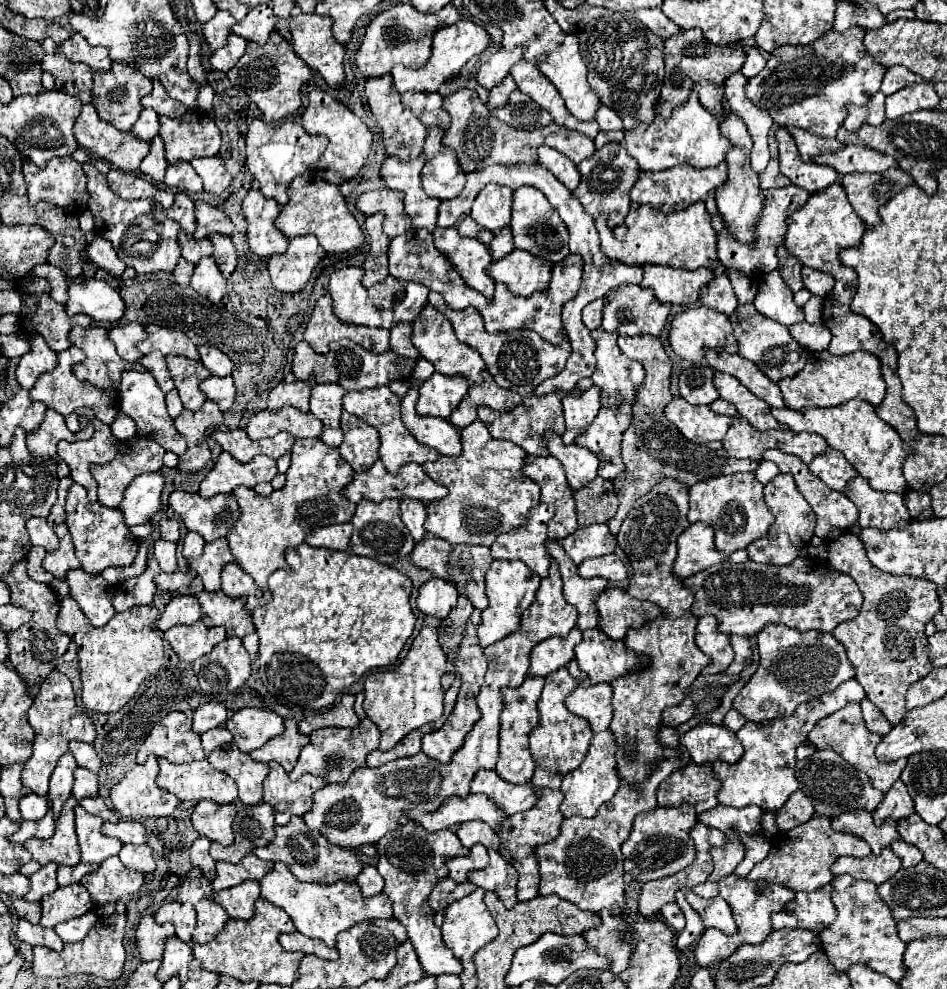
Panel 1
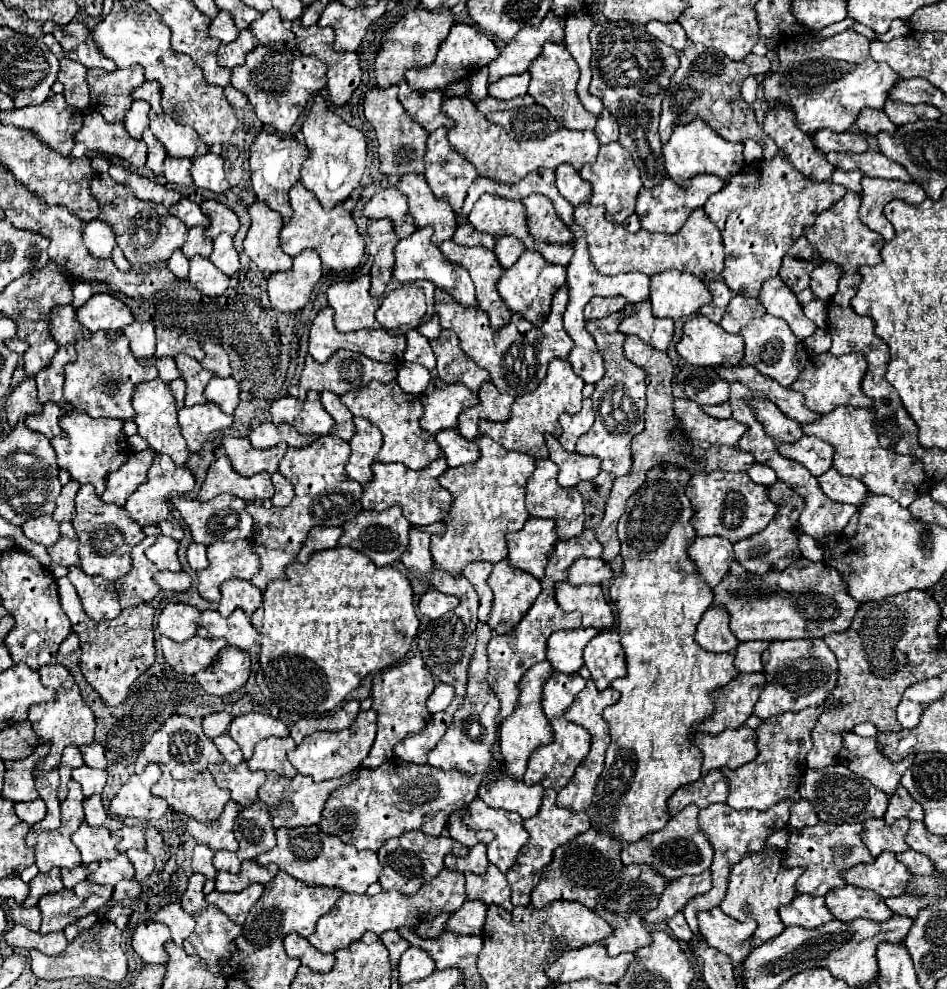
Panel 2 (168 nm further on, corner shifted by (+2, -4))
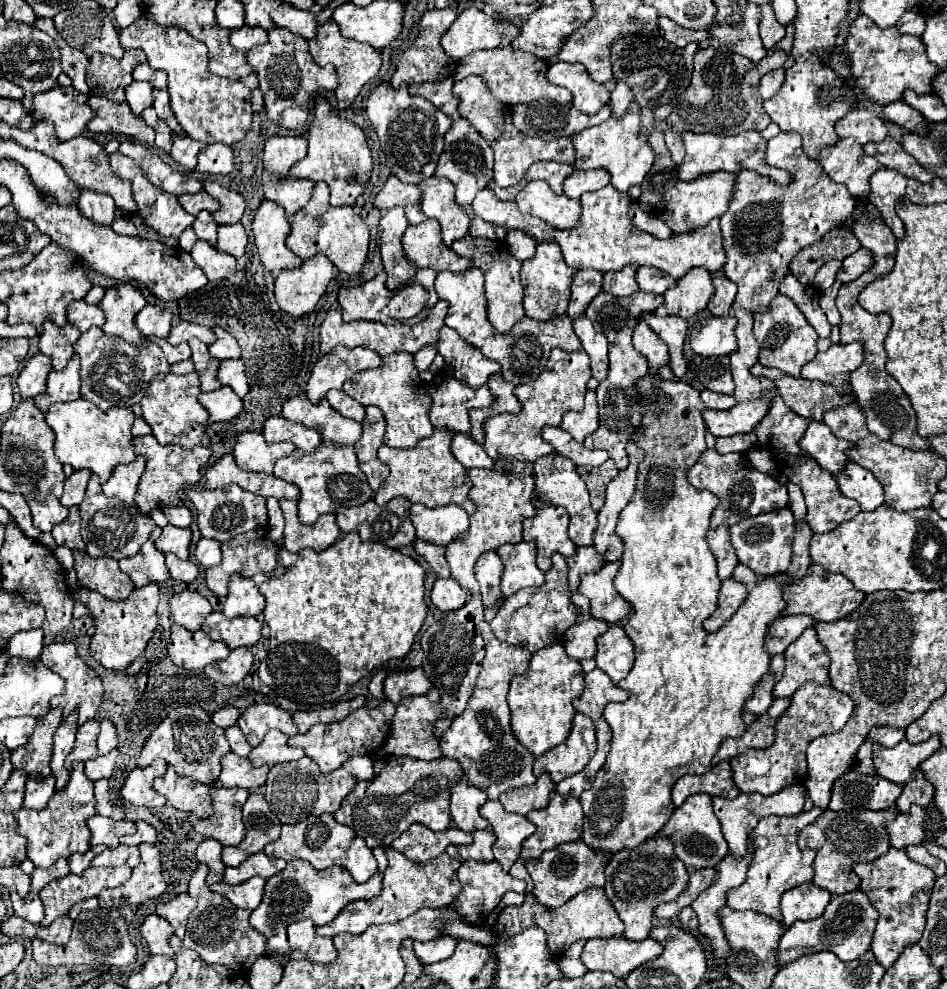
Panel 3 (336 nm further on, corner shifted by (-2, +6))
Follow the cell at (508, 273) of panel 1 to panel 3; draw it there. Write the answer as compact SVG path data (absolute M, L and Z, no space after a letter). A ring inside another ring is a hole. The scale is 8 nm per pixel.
M538 243L534 257L526 259L522 263L522 271L520 271L520 279L522 279L522 287L524 287L526 315L532 319L538 319L538 321L546 321L554 315L564 313L564 309L568 307L568 301L570 301L570 283L572 283L574 273L576 273L576 269L570 269L564 263L564 257L556 243Z

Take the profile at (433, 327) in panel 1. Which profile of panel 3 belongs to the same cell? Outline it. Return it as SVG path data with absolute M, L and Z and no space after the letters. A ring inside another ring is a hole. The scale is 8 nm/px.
M446 325L440 329L438 353L444 357L444 371L470 387L482 387L492 373L500 373L496 361L486 359L476 347L462 341L460 335Z

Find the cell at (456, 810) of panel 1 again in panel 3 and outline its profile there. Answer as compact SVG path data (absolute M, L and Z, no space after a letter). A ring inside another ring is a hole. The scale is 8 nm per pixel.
M486 801L480 807L480 815L484 815L494 829L496 861L502 865L504 871L510 871L510 867L520 857L522 841L534 833L534 825L524 815L508 813L500 801Z

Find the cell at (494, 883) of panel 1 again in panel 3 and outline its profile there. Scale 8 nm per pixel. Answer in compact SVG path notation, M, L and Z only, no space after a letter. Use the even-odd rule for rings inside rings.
M466 859L462 863L462 867L458 869L458 879L462 883L462 891L460 895L454 899L454 903L450 907L454 907L456 911L460 911L464 917L468 917L470 923L478 925L480 919L488 917L488 913L498 905L500 897L506 893L506 891L516 891L516 893L526 893L526 883L520 881L520 879L514 879L510 877L498 861L492 861L492 863L478 863L478 861L472 861L472 859Z

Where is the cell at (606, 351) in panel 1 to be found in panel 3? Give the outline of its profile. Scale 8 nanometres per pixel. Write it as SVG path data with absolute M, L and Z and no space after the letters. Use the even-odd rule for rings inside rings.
M636 291L630 297L614 297L610 293L600 293L586 307L586 315L594 323L594 327L602 331L610 343L610 371L608 371L608 377L596 387L600 425L594 433L590 433L584 439L584 447L608 451L610 459L616 463L618 469L626 469L628 465L626 441L634 435L634 431L642 423L640 395L636 391L636 383L648 373L648 359L642 353L638 353L632 345L632 331L640 319L640 313L654 311L662 301L664 301L662 295L652 295L644 291Z

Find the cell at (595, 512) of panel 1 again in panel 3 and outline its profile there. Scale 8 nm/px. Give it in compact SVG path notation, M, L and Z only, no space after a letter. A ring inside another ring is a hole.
M608 459L606 463L602 463L598 467L586 467L586 465L584 467L578 467L578 473L584 479L584 483L588 485L592 509L598 511L604 505L606 485L618 475L618 467Z

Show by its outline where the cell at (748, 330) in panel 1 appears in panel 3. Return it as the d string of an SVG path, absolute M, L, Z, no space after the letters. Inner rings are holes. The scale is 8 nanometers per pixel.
M776 295L770 303L768 311L758 311L754 317L754 335L760 345L760 357L758 363L764 367L776 367L792 377L800 377L800 369L804 363L808 363L818 351L816 351L816 331L812 325L804 319L800 309L792 303L792 299L784 295Z

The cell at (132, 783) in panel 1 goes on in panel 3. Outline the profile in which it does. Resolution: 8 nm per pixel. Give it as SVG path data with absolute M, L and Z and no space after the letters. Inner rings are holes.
M156 759L152 765L148 767L136 767L124 781L124 787L120 791L122 799L132 803L132 805L140 805L140 807L162 807L166 801L160 793L154 791L152 781L166 771L166 761L164 759Z

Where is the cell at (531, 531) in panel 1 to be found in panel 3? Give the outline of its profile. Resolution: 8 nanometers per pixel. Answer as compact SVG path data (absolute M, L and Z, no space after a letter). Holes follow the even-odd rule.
M544 507L536 509L536 515L532 519L524 521L524 541L536 543L538 551L538 569L548 571L550 569L550 555L562 553L572 555L576 551L576 545L568 537L568 513L564 507Z

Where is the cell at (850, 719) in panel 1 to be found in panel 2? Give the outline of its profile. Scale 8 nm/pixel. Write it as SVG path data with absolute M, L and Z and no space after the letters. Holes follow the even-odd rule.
M852 731L844 733L844 745L838 755L838 763L844 763L856 775L868 779L874 787L884 791L886 795L894 795L900 777L912 765L914 755L894 763L882 755L880 745L874 739L864 739Z

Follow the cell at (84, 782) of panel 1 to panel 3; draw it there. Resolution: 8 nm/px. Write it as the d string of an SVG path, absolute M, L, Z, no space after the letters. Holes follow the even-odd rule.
M112 751L104 757L96 757L92 761L84 763L84 773L90 781L98 781L98 779L108 779L114 771L114 763L116 763L116 755L118 751Z

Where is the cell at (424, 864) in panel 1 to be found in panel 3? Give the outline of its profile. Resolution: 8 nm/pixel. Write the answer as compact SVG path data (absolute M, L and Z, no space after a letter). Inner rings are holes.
M410 825L398 839L392 841L392 849L406 855L414 863L426 863L444 853L446 845L468 845L472 841L470 833L464 833L456 827L446 831L432 831L424 825Z

